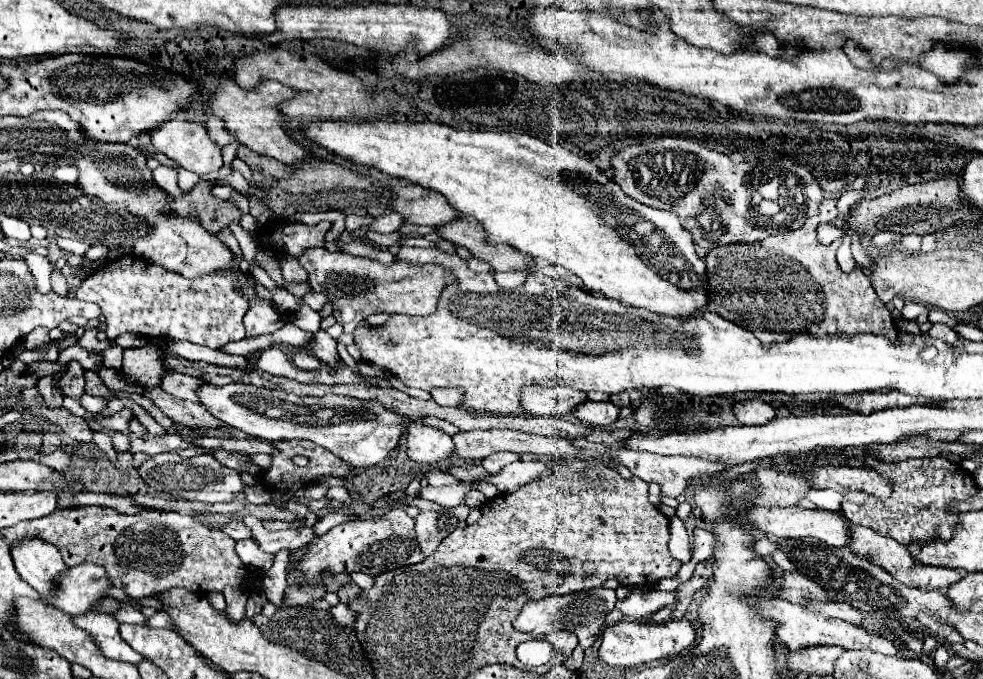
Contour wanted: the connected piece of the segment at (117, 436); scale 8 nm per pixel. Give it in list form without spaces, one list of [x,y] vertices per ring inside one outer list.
[[[115,431],[115,433],[111,435],[111,441],[113,441],[115,451],[119,451],[119,453],[127,453],[129,447],[131,447],[129,435],[127,435],[127,433],[121,433],[121,431]]]

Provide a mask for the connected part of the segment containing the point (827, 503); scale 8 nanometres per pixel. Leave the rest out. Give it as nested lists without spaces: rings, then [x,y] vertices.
[[[831,489],[807,491],[805,497],[807,497],[809,501],[813,501],[819,509],[831,509],[831,511],[841,509],[841,493],[837,493],[837,491],[831,491]]]

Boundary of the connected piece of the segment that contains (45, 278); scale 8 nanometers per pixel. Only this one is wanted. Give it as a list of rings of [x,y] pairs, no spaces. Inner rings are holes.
[[[27,253],[21,259],[27,263],[33,279],[35,279],[35,287],[41,293],[45,293],[45,291],[51,289],[51,273],[53,273],[53,269],[62,268],[66,265],[64,257],[60,258],[56,263],[51,263],[51,261],[47,261],[47,257],[35,255],[35,253]]]

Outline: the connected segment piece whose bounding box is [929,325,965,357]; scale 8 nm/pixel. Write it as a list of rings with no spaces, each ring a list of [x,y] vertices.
[[[933,325],[929,331],[931,331],[931,335],[943,339],[949,347],[953,347],[953,357],[959,357],[965,351],[961,335],[957,331],[953,331],[951,327],[947,327],[947,325]]]

